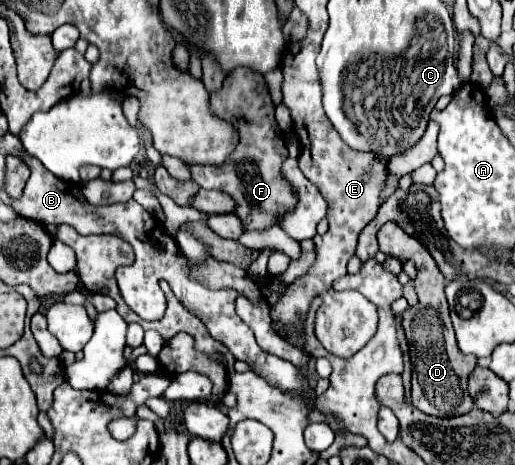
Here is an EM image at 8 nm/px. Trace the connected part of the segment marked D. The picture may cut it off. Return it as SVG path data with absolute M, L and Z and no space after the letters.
M388 222L378 232L378 244L390 246L390 254L398 260L412 260L418 264L418 276L414 280L418 306L408 308L402 318L402 326L410 344L412 358L412 404L432 416L460 416L474 408L474 402L468 394L468 374L476 368L476 356L466 356L456 346L454 328L448 316L448 302L444 296L446 278L440 274L434 258L428 250L416 242L416 238L408 236L398 224Z

